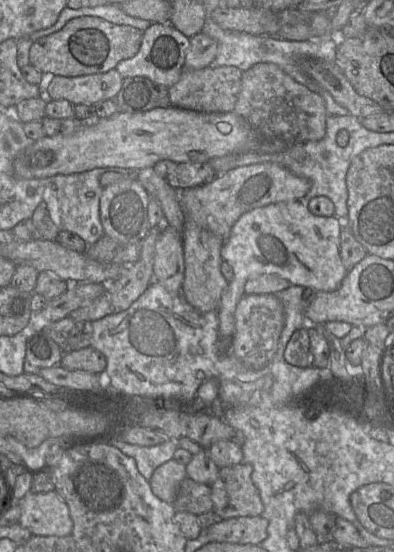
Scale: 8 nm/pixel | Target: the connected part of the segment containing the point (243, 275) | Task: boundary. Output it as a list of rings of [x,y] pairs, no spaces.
[[[299,200],[273,203],[244,213],[233,225],[221,248],[222,259],[230,264],[234,272],[234,277],[228,282],[217,310],[222,348],[225,349],[232,341],[236,306],[245,294],[245,284],[249,279],[263,274],[274,274],[284,278],[291,285],[308,287],[315,291],[330,292],[338,289],[348,272],[340,257],[340,234],[343,227],[349,227],[349,217],[339,219],[336,216],[314,215]]]

